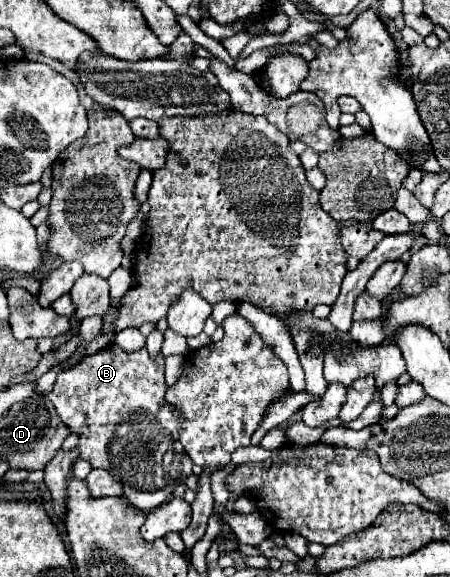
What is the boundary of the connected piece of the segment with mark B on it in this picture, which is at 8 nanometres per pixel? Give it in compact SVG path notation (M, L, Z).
M109 345L95 355L83 357L75 367L61 371L57 375L53 391L45 393L45 397L55 405L59 417L65 421L69 433L79 435L79 459L89 461L93 469L107 469L115 477L115 481L123 485L125 501L129 501L143 513L151 513L159 505L167 503L173 497L175 487L193 473L191 457L187 457L185 449L179 443L183 413L179 413L179 409L165 401L165 393L169 387L165 385L163 369L163 355L153 361L147 349L125 353L117 345Z

